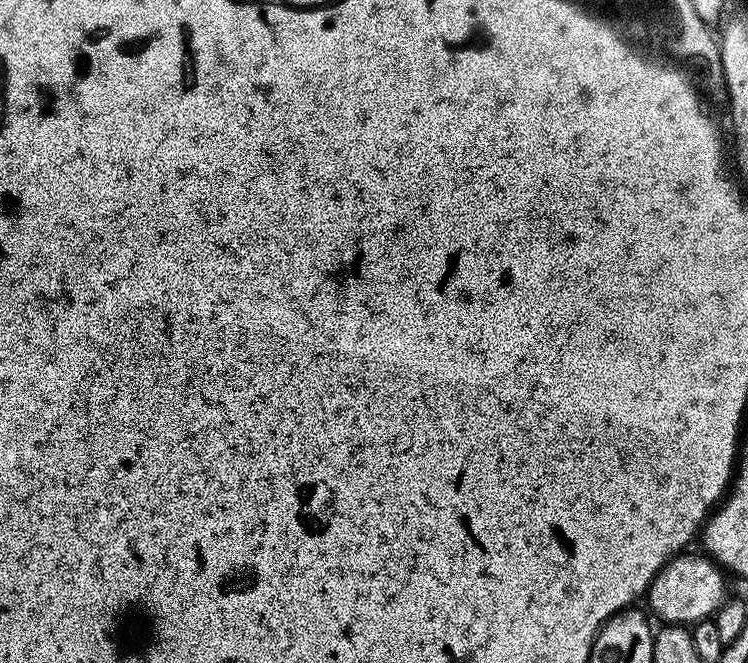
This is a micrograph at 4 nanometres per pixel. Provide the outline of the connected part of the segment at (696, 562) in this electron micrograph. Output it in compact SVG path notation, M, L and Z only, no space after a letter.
M681 554L660 571L654 578L652 589L646 597L646 604L652 607L651 615L664 626L695 626L704 620L711 620L723 607L729 595L724 581L725 569L707 555L688 556Z

